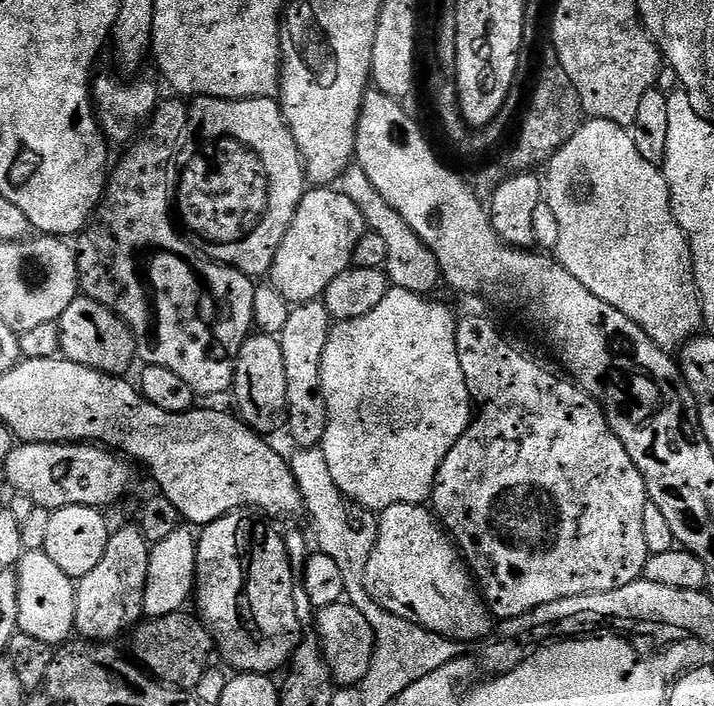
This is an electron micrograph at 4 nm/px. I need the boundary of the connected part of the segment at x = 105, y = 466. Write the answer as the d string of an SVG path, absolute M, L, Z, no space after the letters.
M20 442L13 445L6 460L7 483L19 495L29 495L35 507L56 511L66 506L90 506L104 510L128 488L127 462L123 455L96 442Z

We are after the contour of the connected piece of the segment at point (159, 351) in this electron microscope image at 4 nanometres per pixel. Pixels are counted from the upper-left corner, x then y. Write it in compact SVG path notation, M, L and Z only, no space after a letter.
M161 99L157 103L156 111L152 113L146 127L139 133L138 139L131 145L133 148L117 164L115 161L108 183L104 186L104 197L100 199L100 204L96 207L96 211L92 213L88 227L79 233L74 244L74 251L78 274L80 275L80 292L92 300L97 300L99 304L104 304L114 314L118 314L126 321L128 329L132 331L136 339L137 357L141 361L144 359L145 365L157 364L158 366L166 366L166 370L174 370L174 374L178 374L178 378L182 378L182 382L186 382L186 386L190 386L196 391L197 397L204 398L204 396L216 396L219 392L224 392L227 388L229 391L233 387L236 379L236 359L254 328L254 296L257 285L254 283L253 277L242 274L238 269L221 261L213 260L211 255L201 252L195 243L187 244L180 237L179 230L172 225L172 212L174 216L174 172L172 176L172 163L176 160L176 147L180 144L180 135L183 134L184 128L186 132L190 124L189 105L183 99L172 99L176 100Z

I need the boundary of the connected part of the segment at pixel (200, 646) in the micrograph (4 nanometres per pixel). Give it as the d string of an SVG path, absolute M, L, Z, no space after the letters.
M181 610L174 614L154 616L137 624L131 633L131 655L155 679L170 684L173 688L194 690L198 682L202 682L202 674L206 674L206 670L213 663L214 641L203 619L195 615L187 616L186 613L187 611Z

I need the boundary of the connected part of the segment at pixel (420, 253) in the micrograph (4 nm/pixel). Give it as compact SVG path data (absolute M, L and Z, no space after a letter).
M355 171L354 177L346 176L341 179L340 190L362 211L365 225L371 232L378 233L385 239L387 262L385 272L389 283L395 288L410 290L420 295L429 295L436 284L439 285L441 275L437 259L433 252L426 247L421 239L413 232L405 219L394 211L391 205L378 193L364 172Z

